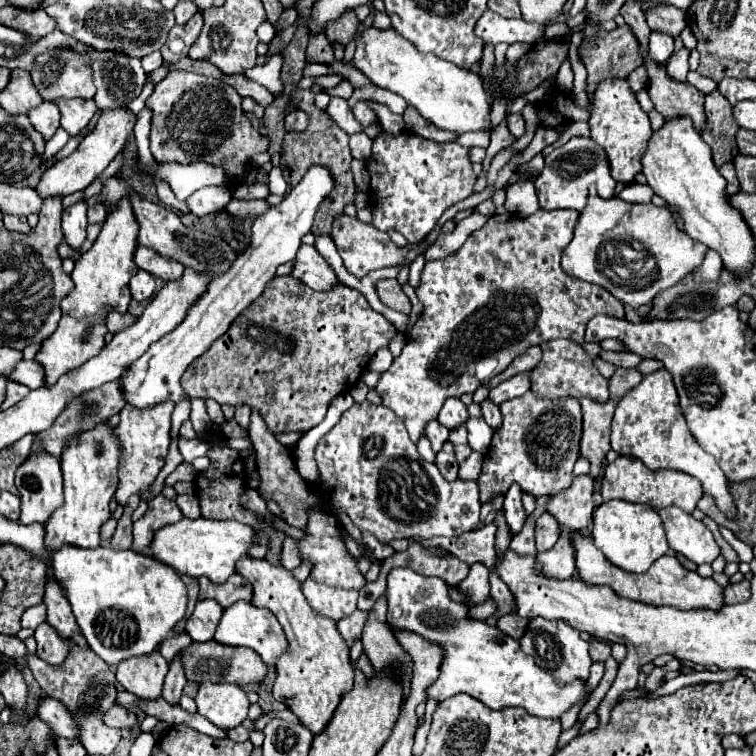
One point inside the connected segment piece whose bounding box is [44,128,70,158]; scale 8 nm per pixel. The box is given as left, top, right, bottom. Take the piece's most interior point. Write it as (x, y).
(56, 143)

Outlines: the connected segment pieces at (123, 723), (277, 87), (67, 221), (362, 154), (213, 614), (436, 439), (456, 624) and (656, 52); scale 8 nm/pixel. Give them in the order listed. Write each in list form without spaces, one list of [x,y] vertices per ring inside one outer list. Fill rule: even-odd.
[[[114,706],[104,714],[104,722],[108,722],[108,726],[112,728],[132,730],[134,726],[138,726],[138,716],[124,706]]]
[[[274,56],[274,58],[268,58],[268,62],[264,66],[254,66],[250,70],[244,72],[246,78],[266,86],[272,94],[280,94],[282,92],[282,82],[280,82],[280,68],[282,68],[282,56]]]
[[[80,200],[80,202],[72,204],[72,206],[68,206],[68,208],[64,210],[64,216],[62,216],[64,240],[66,240],[74,250],[80,250],[80,248],[82,248],[82,242],[86,240],[86,226],[88,226],[86,210],[88,210],[86,200]]]
[[[356,132],[350,136],[350,150],[354,158],[366,162],[372,156],[372,140],[366,132]]]
[[[198,600],[192,616],[188,618],[186,632],[194,642],[208,642],[214,638],[214,630],[222,616],[222,608],[216,600]]]
[[[432,420],[432,422],[428,422],[428,426],[426,426],[426,436],[428,436],[428,440],[430,440],[430,444],[432,444],[432,450],[436,452],[436,450],[440,450],[440,446],[448,440],[448,428],[444,428],[438,420]]]
[[[392,568],[388,574],[386,600],[388,624],[412,630],[426,640],[444,646],[440,676],[428,690],[428,696],[438,702],[458,692],[466,692],[492,710],[520,706],[538,718],[558,720],[572,706],[582,704],[592,696],[586,680],[576,678],[562,686],[550,670],[540,668],[532,656],[522,652],[518,640],[500,634],[500,630],[486,626],[486,622],[468,622],[468,618],[464,618],[468,606],[452,602],[448,598],[448,586],[440,578],[420,576],[410,568]]]
[[[652,32],[650,34],[650,46],[648,46],[650,58],[654,62],[666,62],[672,52],[674,52],[674,40],[668,38],[668,34],[660,34],[660,32]]]

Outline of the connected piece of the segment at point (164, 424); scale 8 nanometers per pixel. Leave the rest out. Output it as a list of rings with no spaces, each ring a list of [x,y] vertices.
[[[160,402],[148,408],[126,406],[120,412],[120,424],[116,426],[116,436],[120,438],[122,458],[120,458],[120,482],[116,490],[118,504],[126,504],[132,494],[144,494],[148,486],[156,480],[158,472],[164,466],[166,450],[170,444],[170,416],[174,402]]]

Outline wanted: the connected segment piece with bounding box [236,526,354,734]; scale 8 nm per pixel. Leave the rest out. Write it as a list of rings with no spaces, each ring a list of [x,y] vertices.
[[[270,526],[268,528],[270,550],[266,554],[268,562],[248,556],[244,558],[244,562],[240,562],[240,566],[236,566],[236,572],[242,574],[254,586],[252,604],[272,610],[272,614],[282,624],[286,638],[290,642],[290,650],[276,662],[278,676],[272,690],[274,698],[278,702],[284,702],[300,718],[300,722],[308,730],[312,730],[312,734],[318,734],[332,718],[340,702],[340,696],[346,690],[350,690],[354,670],[350,666],[348,646],[342,640],[340,632],[336,630],[336,622],[332,622],[330,618],[320,618],[316,612],[312,612],[308,600],[304,598],[302,584],[286,568],[280,568],[284,538],[286,534],[282,530],[274,530]]]

